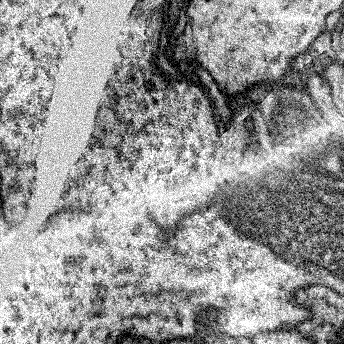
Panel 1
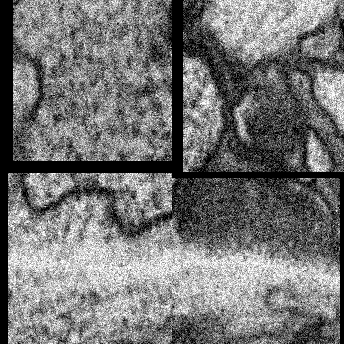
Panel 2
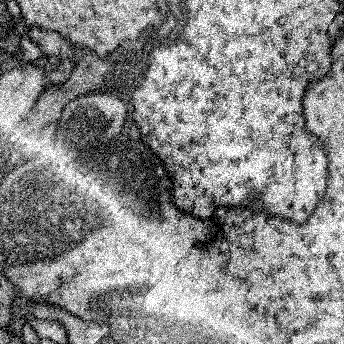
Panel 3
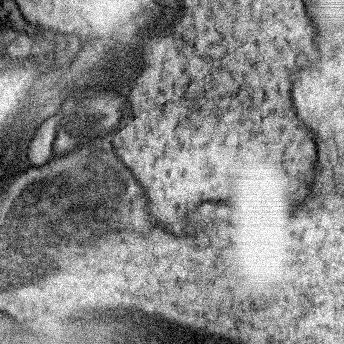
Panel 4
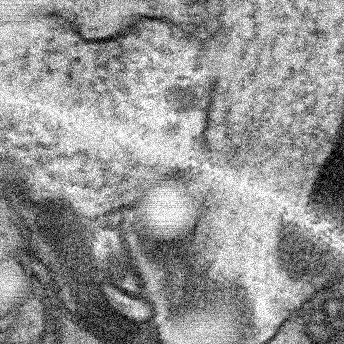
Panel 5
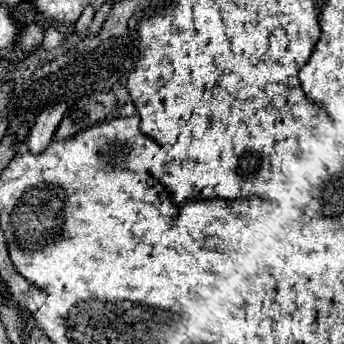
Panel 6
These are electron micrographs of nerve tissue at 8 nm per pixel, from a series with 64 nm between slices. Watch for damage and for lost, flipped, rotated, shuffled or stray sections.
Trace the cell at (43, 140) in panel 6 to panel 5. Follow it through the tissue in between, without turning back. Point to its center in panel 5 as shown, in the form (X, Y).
(135, 309)

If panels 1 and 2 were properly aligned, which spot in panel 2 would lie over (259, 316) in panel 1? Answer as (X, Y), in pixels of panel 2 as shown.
(223, 323)

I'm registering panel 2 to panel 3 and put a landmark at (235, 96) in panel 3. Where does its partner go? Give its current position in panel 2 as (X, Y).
(126, 89)

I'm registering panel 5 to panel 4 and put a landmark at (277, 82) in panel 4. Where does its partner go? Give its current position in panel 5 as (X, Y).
(91, 52)

